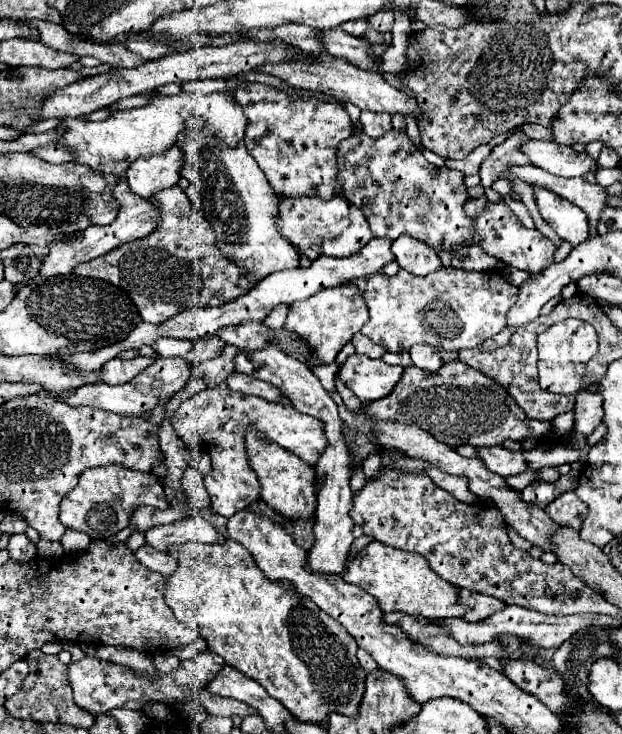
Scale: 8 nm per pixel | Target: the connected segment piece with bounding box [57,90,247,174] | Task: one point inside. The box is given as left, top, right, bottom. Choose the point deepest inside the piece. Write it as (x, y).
(108, 147)

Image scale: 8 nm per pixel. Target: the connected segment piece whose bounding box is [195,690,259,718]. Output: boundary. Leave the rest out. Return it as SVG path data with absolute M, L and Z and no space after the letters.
M199 690L195 694L197 694L199 702L205 706L205 710L209 714L213 714L213 716L239 716L239 718L247 718L251 714L259 714L255 708L249 708L247 704L241 704L237 700L211 696L209 690Z

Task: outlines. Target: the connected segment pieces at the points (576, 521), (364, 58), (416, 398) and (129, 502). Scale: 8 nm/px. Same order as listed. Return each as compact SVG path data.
M565 492L563 496L557 496L547 506L547 512L557 524L569 524L569 528L573 528L577 532L587 516L585 502L581 502L575 492Z
M339 26L337 28L329 28L329 30L321 30L317 36L321 36L321 44L325 44L325 50L331 56L337 58L345 58L351 64L371 70L371 72L379 72L381 60L373 60L373 56L369 56L369 48L371 44L363 38L355 38L345 34Z
M459 360L443 362L441 372L421 372L417 366L405 368L393 394L367 404L363 410L371 418L417 424L421 430L433 434L437 440L449 444L451 448L461 444L475 448L501 446L505 440L543 440L551 434L551 422L529 420L527 426L525 412L513 404L511 396L505 392L505 388L501 388L501 384L489 380L485 374Z
M99 466L89 468L79 478L79 484L63 498L61 502L61 522L71 530L81 530L89 534L93 540L105 540L121 532L129 526L129 516L133 516L133 508L141 504L153 508L167 508L167 498L163 492L163 484L151 472L135 472L123 466Z

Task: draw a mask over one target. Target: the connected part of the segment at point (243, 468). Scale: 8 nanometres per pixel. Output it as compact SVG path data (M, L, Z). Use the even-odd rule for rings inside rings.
M225 384L207 388L199 392L197 396L185 400L177 408L171 422L179 438L191 450L201 452L201 438L206 445L206 451L213 462L213 470L205 476L205 486L211 496L211 508L225 518L231 518L239 510L247 508L247 502L253 502L261 492L261 484L255 472L247 464L243 432L247 430L249 424L255 426L261 434L265 434L273 442L277 442L279 446L297 454L301 460L305 460L313 468L317 460L321 458L321 452L329 446L323 424L317 418L305 416L297 412L295 408L283 406L279 402L267 402L257 396L245 396L241 392L233 392Z

